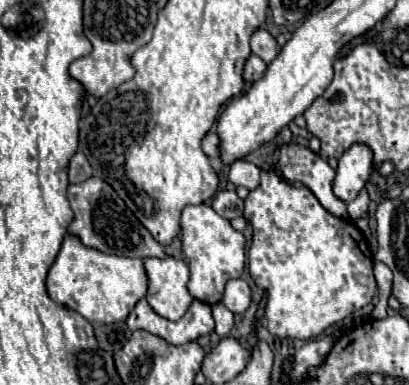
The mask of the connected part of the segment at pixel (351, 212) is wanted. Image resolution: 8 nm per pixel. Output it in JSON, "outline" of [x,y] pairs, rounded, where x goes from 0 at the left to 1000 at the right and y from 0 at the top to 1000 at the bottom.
{"outline":[[[885,494],[885,499],[870,509],[870,519],[861,519],[861,525],[851,530],[851,566],[856,566],[861,577],[870,577],[870,571],[880,571],[885,561],[895,561],[895,556],[900,556],[900,530],[905,530],[905,514],[900,514],[895,494]]]}

